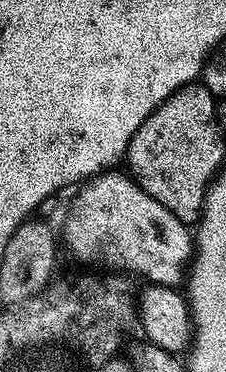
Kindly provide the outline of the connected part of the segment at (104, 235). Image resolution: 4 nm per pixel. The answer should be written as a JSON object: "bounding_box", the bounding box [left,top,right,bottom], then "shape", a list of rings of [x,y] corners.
{"bounding_box":[59,168,195,287],"shape":[[[110,168],[95,174],[76,191],[78,194],[74,196],[73,203],[65,214],[65,227],[59,230],[64,249],[66,246],[79,261],[86,262],[89,265],[86,267],[89,268],[106,266],[109,270],[130,270],[133,274],[142,274],[144,281],[154,286],[180,287],[180,282],[182,285],[187,274],[186,263],[190,261],[195,245],[190,227],[167,212],[167,208],[163,208],[159,200],[151,200],[151,196],[147,196],[147,192],[143,192],[143,188],[139,188],[139,184],[128,173],[116,174],[117,172]]]}

